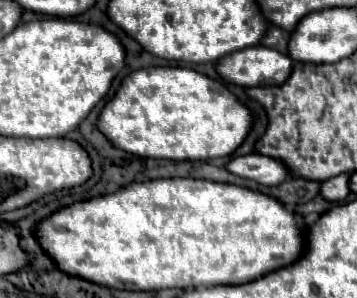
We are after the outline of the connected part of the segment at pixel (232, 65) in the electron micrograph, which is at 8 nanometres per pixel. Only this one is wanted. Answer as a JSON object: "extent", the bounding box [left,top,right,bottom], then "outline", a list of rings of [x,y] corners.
{"extent":[216,46,292,86],"outline":[[[252,46],[220,58],[216,70],[238,86],[274,86],[290,78],[292,60],[274,48]]]}

